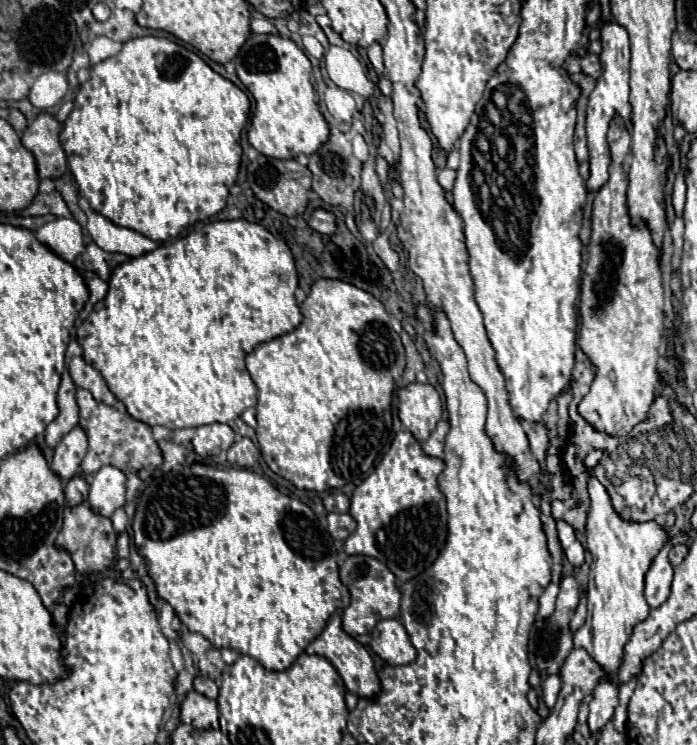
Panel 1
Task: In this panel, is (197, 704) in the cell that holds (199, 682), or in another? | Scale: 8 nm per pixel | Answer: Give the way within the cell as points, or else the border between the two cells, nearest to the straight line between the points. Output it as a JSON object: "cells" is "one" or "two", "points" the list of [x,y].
{"cells":"two","points":[[194,690],[204,695],[204,697],[208,697],[208,699],[216,700]]}

